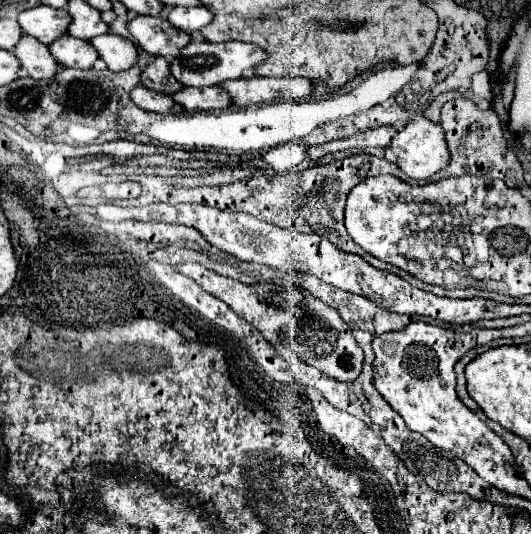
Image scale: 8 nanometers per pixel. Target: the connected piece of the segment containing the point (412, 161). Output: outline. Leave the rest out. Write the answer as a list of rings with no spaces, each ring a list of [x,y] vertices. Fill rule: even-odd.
[[[416,116],[414,120],[410,120],[390,142],[390,150],[396,156],[396,164],[400,168],[404,168],[404,172],[410,178],[422,180],[422,178],[430,178],[436,172],[440,172],[444,166],[448,166],[448,148],[446,148],[446,138],[444,138],[444,130],[430,122],[424,116]]]

